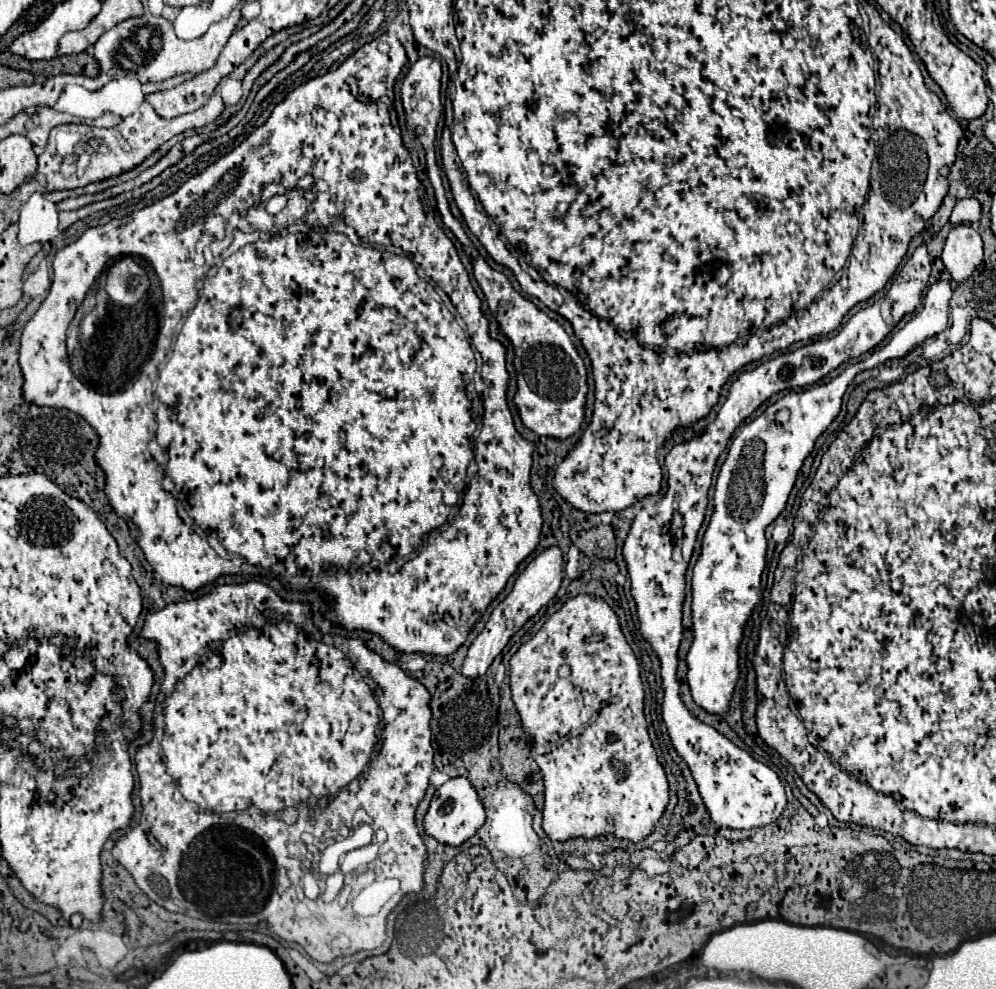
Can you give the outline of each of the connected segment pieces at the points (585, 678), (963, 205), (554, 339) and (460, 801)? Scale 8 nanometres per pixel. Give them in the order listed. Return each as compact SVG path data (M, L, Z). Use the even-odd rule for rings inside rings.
M580 594L576 598L570 598L556 614L552 614L544 626L536 632L534 638L530 638L524 646L520 646L520 650L512 656L510 660L510 690L512 690L512 700L514 706L520 714L522 726L526 730L526 734L530 736L532 742L532 752L534 752L534 760L540 766L542 772L542 780L544 780L544 820L542 820L542 828L544 832L552 838L552 840L568 840L568 838L576 838L576 836L584 836L584 838L594 838L600 834L608 834L614 832L616 838L626 838L632 842L640 842L642 838L646 838L656 822L660 820L666 804L668 804L668 782L666 782L666 774L664 768L660 766L658 758L656 758L656 750L650 742L648 730L646 730L646 718L644 718L644 688L642 688L642 680L640 680L640 666L638 660L632 652L632 648L628 646L620 624L618 624L618 616L614 614L614 610L600 598L592 598L586 594ZM560 666L570 666L570 676L562 678L558 674Z
M976 198L958 200L950 214L950 222L952 224L972 224L976 220L980 220L980 202Z
M472 262L472 264L478 286L482 288L488 300L488 308L494 314L500 332L514 346L514 370L518 384L514 404L524 426L540 436L552 438L572 436L582 426L584 420L584 402L588 384L584 362L578 356L570 336L566 334L562 324L548 318L530 300L518 294L504 274L492 270L486 262Z
M456 776L450 778L446 784L442 784L440 788L436 788L430 808L424 816L424 832L434 836L442 844L460 846L462 842L466 842L470 836L476 834L476 830L484 824L484 820L486 820L486 812L476 788L464 776Z

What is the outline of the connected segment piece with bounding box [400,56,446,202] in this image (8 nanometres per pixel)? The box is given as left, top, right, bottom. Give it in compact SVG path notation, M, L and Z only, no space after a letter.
M424 56L424 58L418 58L408 74L404 76L404 82L402 82L402 104L404 104L404 110L406 110L406 124L414 128L414 134L418 136L418 140L422 142L424 150L426 150L426 170L428 170L428 178L434 186L434 192L436 192L436 200L438 202L446 202L446 192L444 192L444 186L442 186L442 178L440 178L440 168L436 164L436 148L434 148L434 142L436 142L436 124L438 124L438 116L442 112L442 102L440 102L440 78L442 78L442 66L436 58L430 58L430 56Z

